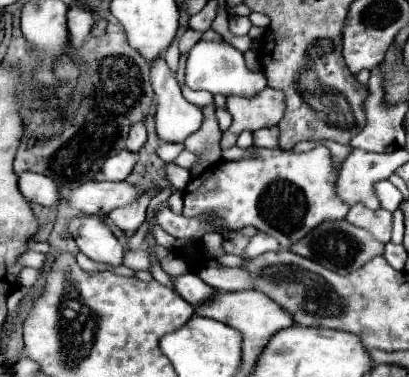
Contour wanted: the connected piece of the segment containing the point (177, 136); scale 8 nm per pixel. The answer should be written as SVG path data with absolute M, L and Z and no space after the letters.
M164 58L152 64L150 72L154 106L156 106L156 134L162 142L184 142L190 134L198 132L204 120L204 114L198 106L190 104L170 74Z

